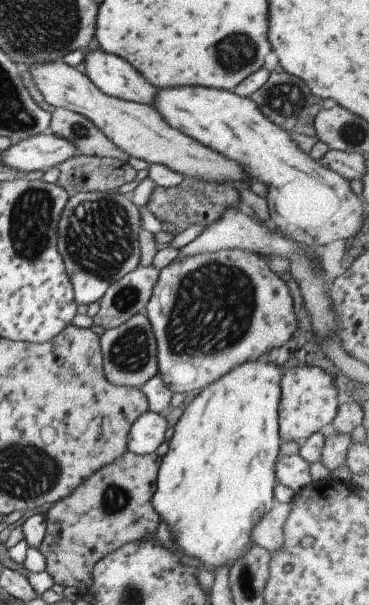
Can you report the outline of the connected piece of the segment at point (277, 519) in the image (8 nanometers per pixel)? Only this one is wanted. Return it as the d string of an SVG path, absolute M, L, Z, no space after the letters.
M273 500L271 510L251 528L251 540L268 553L277 552L283 546L283 522L293 504L281 504Z

